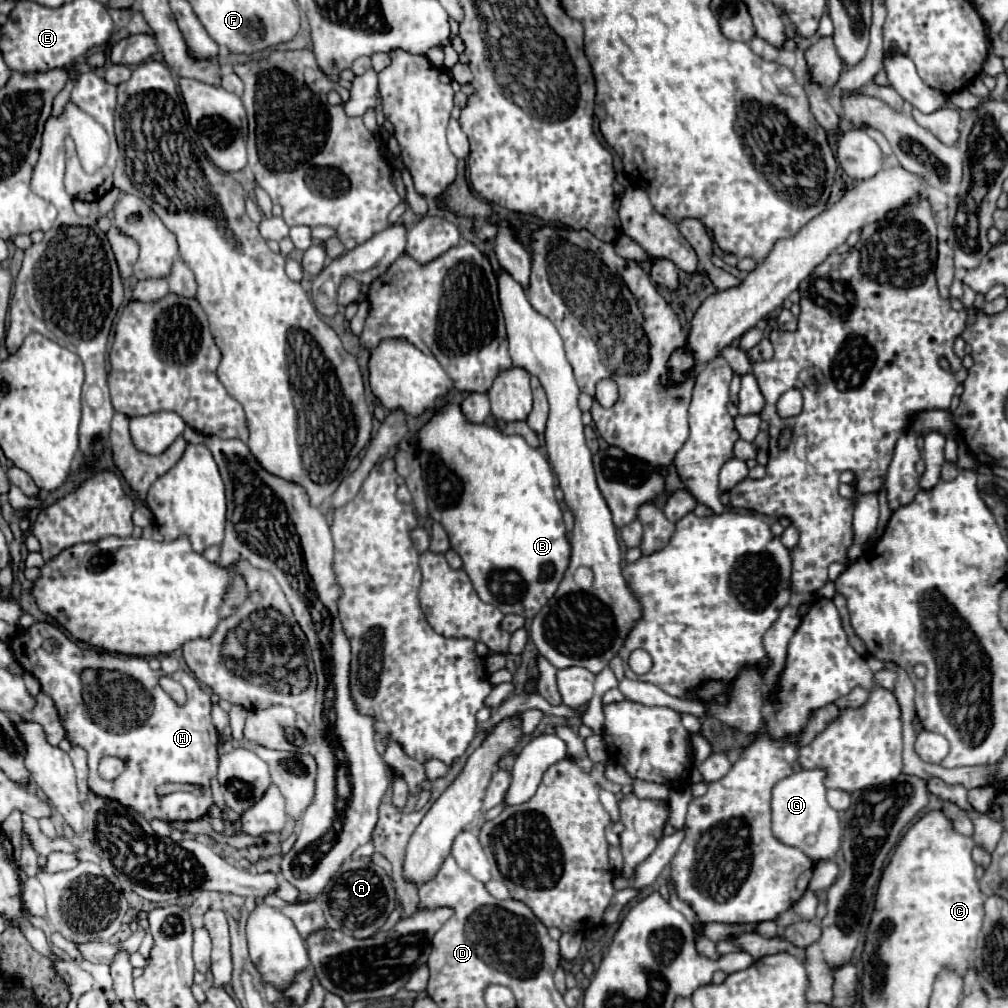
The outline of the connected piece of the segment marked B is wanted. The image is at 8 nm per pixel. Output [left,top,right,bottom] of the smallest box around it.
[417,404,571,618]

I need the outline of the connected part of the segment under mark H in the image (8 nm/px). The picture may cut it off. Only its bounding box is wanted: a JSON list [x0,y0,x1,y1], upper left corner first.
[9,622,217,822]

